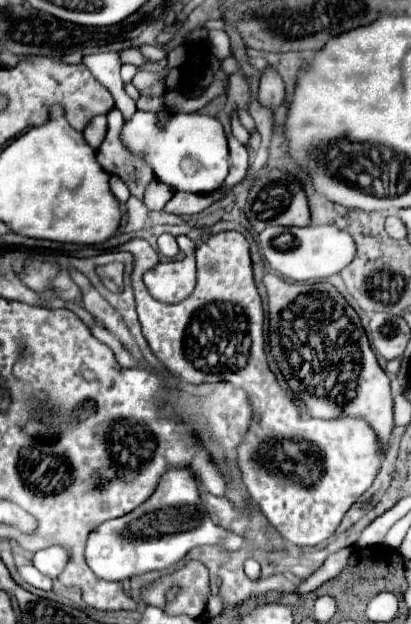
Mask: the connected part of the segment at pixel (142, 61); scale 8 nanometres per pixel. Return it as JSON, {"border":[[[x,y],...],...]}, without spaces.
{"border":[[[125,50],[125,52],[121,54],[121,58],[123,58],[125,64],[135,64],[135,66],[145,66],[147,62],[151,62],[151,60],[147,60],[139,50]]]}

